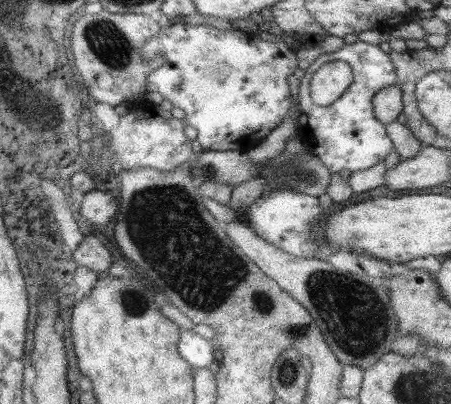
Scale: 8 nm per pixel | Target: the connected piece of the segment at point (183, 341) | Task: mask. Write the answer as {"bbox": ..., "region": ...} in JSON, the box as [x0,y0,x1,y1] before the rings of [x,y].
{"bbox":[178,330,215,370],"region":[[[181,330],[178,349],[181,356],[189,362],[195,370],[199,368],[207,368],[213,360],[215,360],[215,350],[213,342],[198,333],[191,330]]]}

